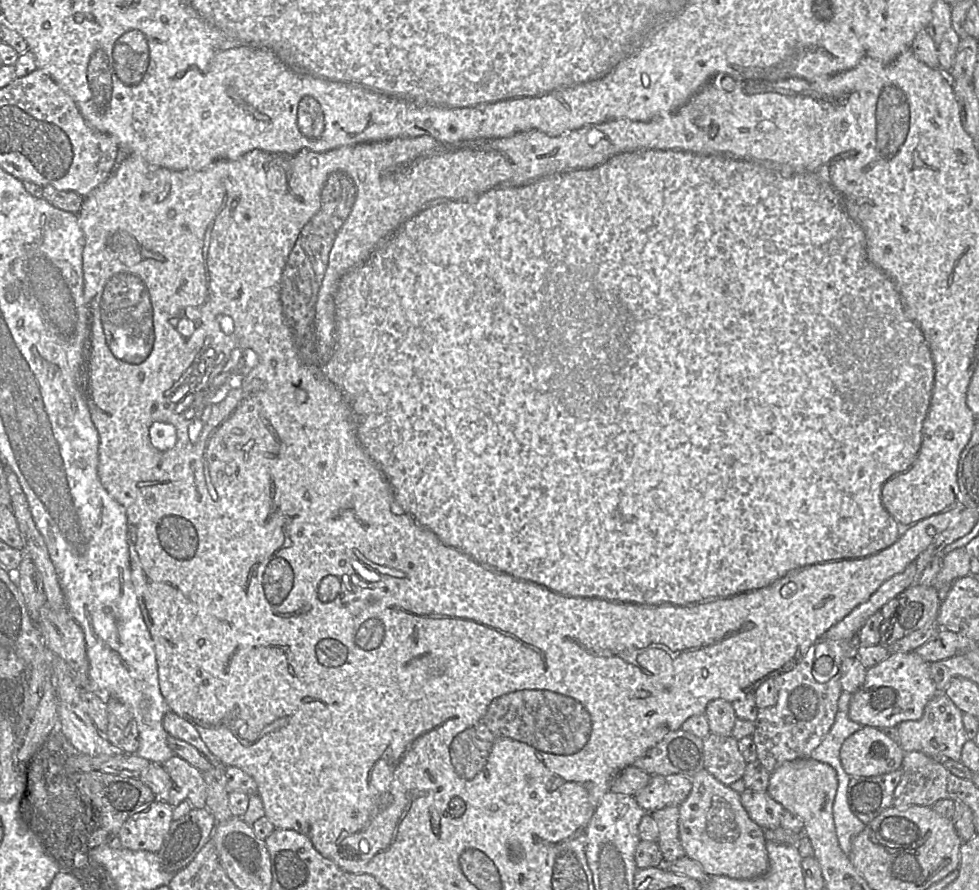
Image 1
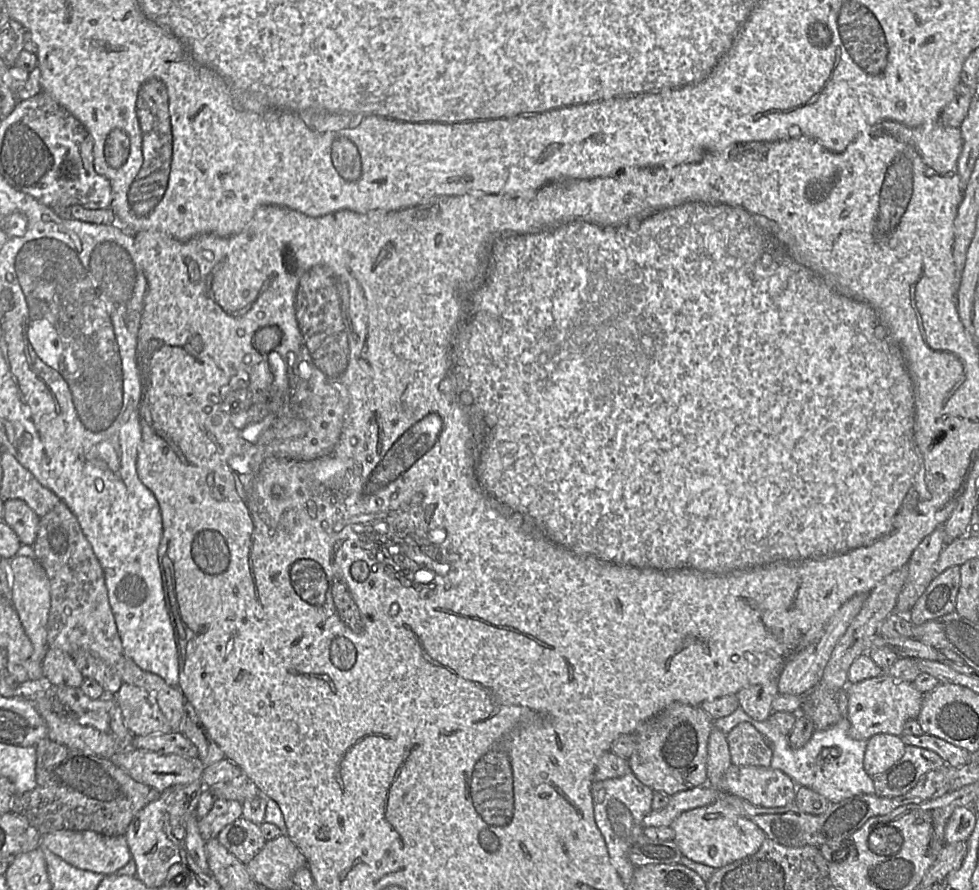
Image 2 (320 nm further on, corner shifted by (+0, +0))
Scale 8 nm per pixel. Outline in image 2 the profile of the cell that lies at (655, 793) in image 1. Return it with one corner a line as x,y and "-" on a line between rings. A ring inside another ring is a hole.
672,703
635,731
636,747
628,759
631,772
653,791
668,796
708,783
708,740
714,719
700,706

